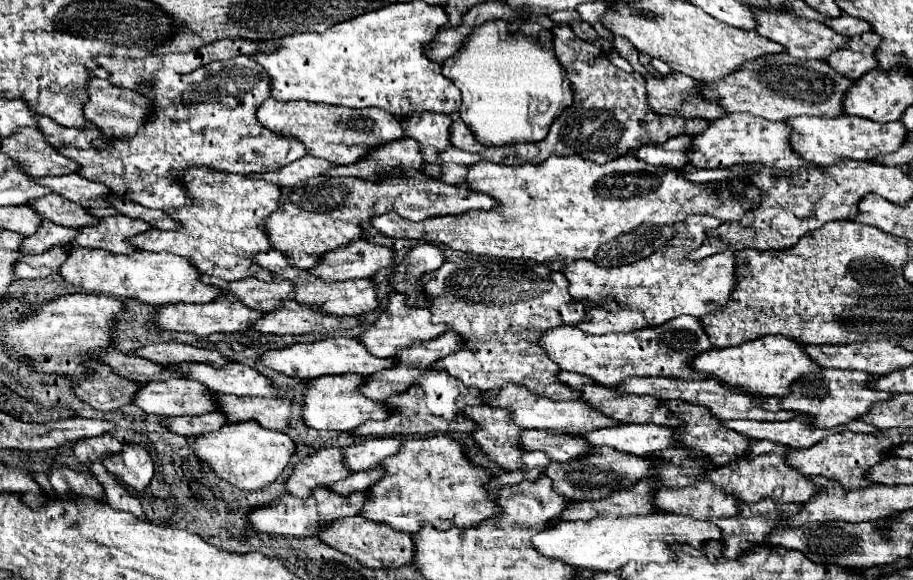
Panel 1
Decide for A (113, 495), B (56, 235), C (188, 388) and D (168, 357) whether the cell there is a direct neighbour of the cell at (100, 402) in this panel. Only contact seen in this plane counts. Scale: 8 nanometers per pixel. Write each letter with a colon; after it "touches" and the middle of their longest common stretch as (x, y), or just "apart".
A: apart
B: apart
C: touches (135, 392)
D: apart

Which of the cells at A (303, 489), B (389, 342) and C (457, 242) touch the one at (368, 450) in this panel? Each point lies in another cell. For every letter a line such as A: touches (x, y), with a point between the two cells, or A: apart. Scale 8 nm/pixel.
A: touches (344, 462)
B: apart
C: apart

